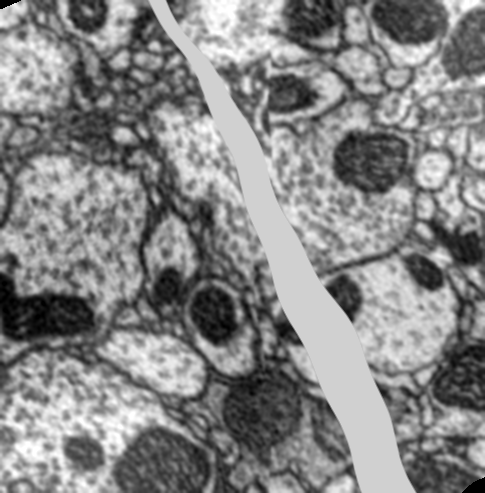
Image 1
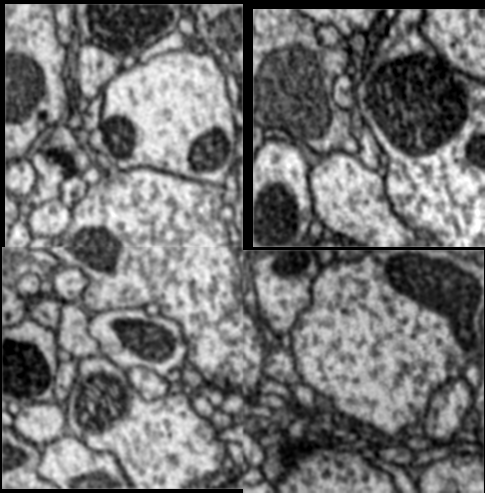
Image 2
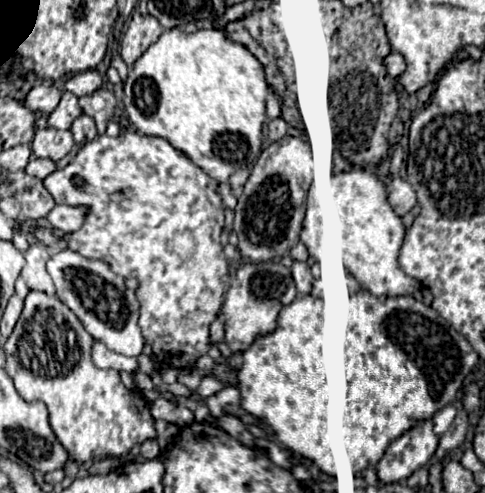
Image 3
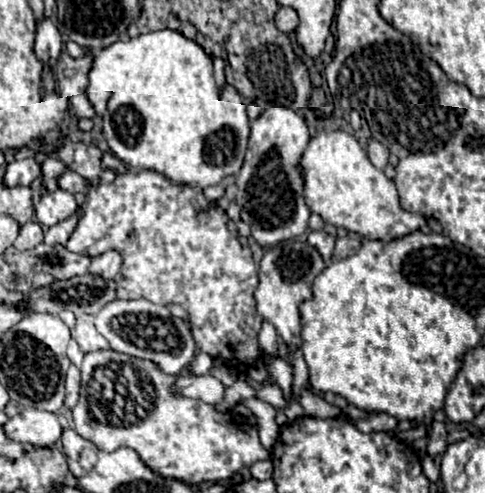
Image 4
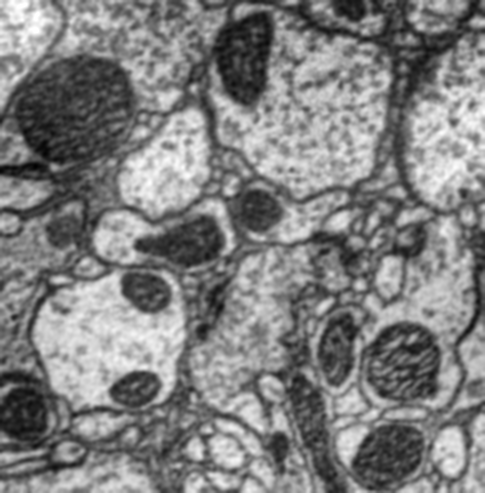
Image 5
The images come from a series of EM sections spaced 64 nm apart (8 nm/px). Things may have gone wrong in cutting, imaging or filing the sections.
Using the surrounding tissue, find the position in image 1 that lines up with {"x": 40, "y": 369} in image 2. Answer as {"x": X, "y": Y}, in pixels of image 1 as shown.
{"x": 386, "y": 26}

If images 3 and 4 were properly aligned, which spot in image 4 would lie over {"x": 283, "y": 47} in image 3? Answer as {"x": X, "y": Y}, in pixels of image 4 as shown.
{"x": 212, "y": 25}

